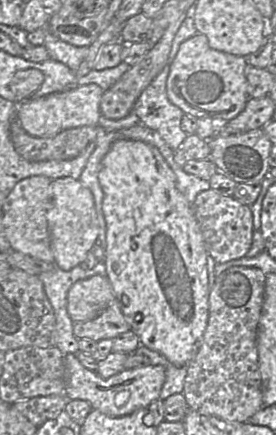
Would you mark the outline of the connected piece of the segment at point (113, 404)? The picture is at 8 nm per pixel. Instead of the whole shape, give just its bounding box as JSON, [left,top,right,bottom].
[64,353,166,417]

